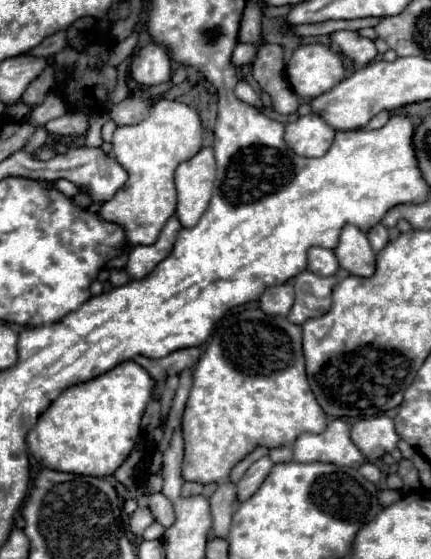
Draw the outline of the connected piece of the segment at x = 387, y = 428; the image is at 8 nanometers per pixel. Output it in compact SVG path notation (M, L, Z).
M379 415L373 419L357 421L351 427L351 441L369 461L377 461L379 457L391 453L397 447L399 437L393 419Z

